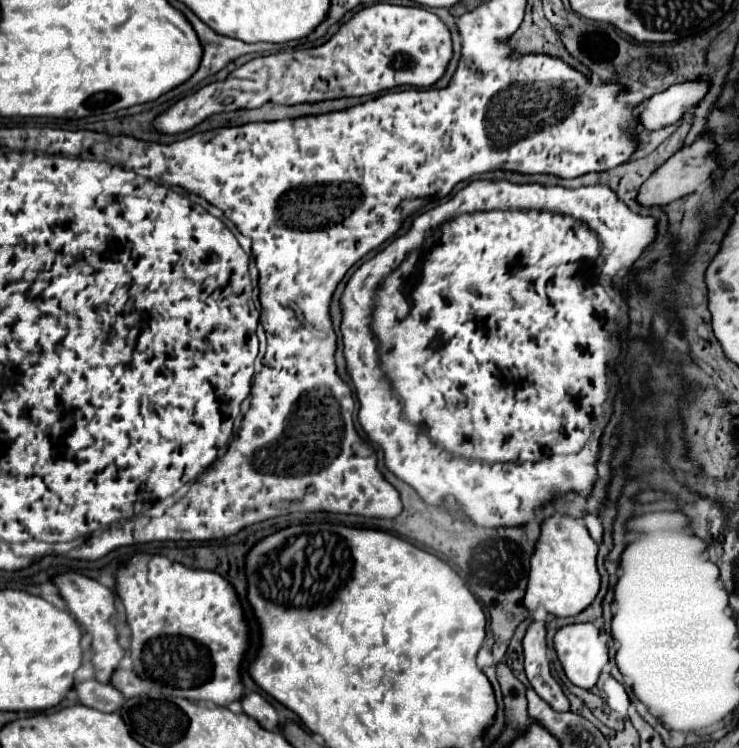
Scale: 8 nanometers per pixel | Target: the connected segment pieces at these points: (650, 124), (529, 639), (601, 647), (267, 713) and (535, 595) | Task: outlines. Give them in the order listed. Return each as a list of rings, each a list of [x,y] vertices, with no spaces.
[[[691,80],[691,82],[675,84],[665,92],[651,96],[639,116],[641,128],[647,132],[653,132],[669,124],[675,124],[677,120],[681,120],[681,116],[687,110],[695,108],[703,100],[707,90],[709,90],[707,82]]]
[[[533,620],[527,628],[527,634],[523,638],[523,652],[525,652],[525,672],[529,682],[533,684],[533,690],[539,692],[539,696],[559,712],[569,710],[569,700],[565,698],[561,686],[555,682],[555,678],[549,672],[549,660],[547,660],[547,644],[545,644],[545,624],[541,620]]]
[[[577,622],[559,628],[553,646],[565,676],[575,686],[585,690],[595,686],[609,658],[607,646],[601,642],[599,630],[591,622]]]
[[[247,692],[247,694],[239,700],[239,704],[243,706],[243,712],[245,712],[247,716],[255,718],[265,730],[275,730],[275,728],[279,728],[281,720],[279,720],[275,708],[273,708],[261,694],[257,694],[257,692]]]
[[[553,514],[541,522],[541,534],[531,554],[531,570],[525,594],[525,608],[533,612],[537,606],[545,606],[555,616],[575,616],[585,610],[599,592],[597,572],[597,544],[589,536],[583,522],[567,514]]]

